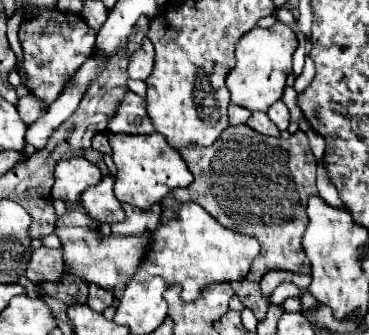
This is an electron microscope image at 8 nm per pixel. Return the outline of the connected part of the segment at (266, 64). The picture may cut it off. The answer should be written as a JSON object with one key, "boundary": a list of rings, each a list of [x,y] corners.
{"boundary":[[[276,21],[272,27],[254,27],[236,45],[236,67],[226,79],[232,93],[232,103],[250,111],[268,111],[272,103],[282,99],[286,77],[292,73],[292,55],[298,47],[298,35],[284,23]]]}

